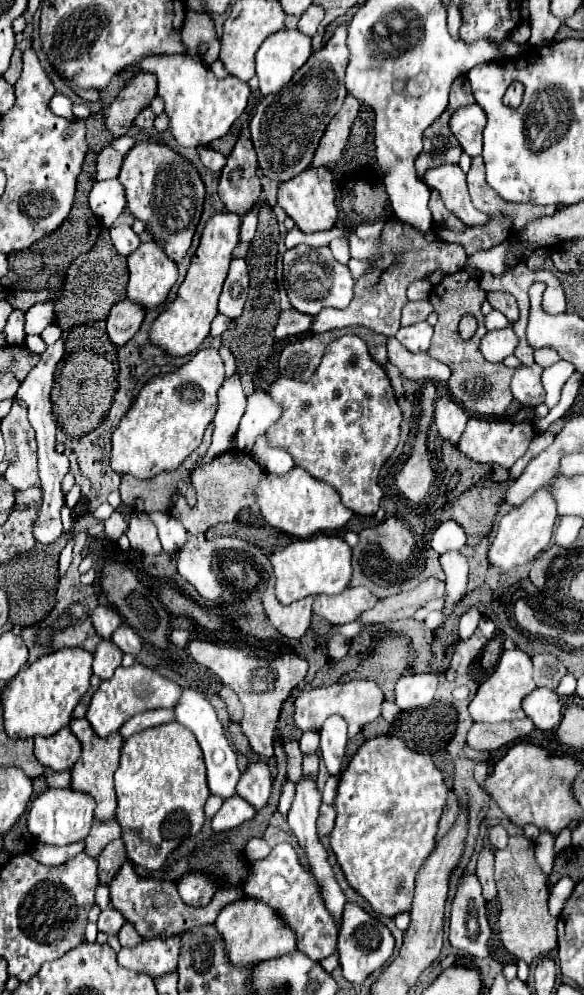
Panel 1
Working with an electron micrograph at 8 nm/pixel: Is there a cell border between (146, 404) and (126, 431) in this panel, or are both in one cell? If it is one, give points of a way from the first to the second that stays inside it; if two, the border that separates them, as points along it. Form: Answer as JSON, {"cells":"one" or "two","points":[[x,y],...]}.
{"cells":"one","points":[[134,416]]}

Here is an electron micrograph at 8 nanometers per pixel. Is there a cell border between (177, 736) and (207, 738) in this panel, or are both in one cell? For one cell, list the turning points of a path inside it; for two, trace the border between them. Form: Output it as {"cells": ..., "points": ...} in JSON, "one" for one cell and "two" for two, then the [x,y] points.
{"cells":"two","points":[[176,721],[183,727],[188,728],[198,741],[207,770],[207,783],[211,795]]}

